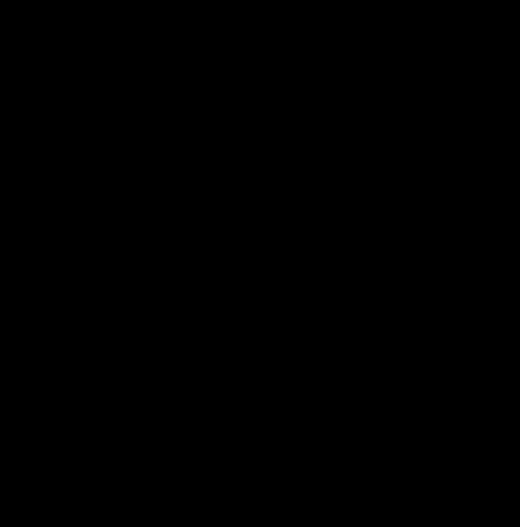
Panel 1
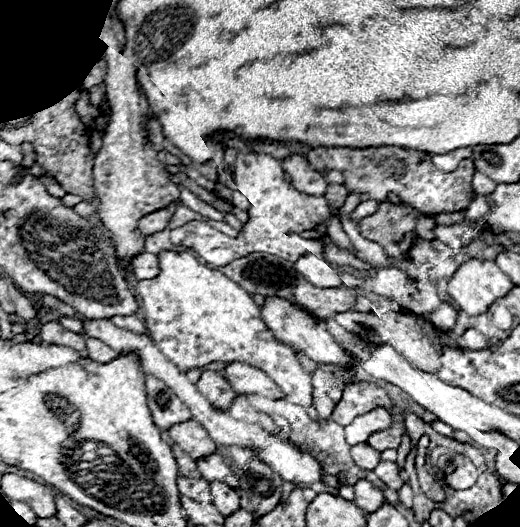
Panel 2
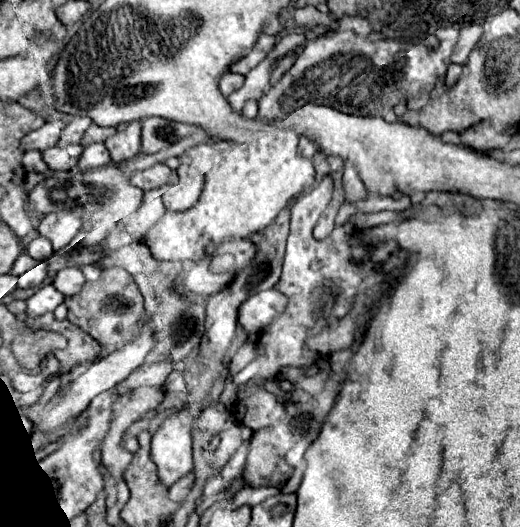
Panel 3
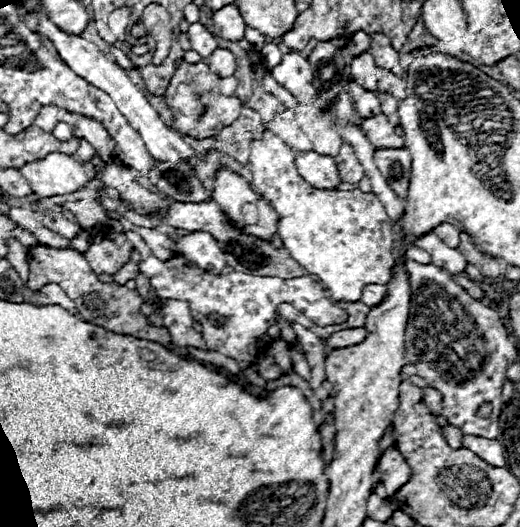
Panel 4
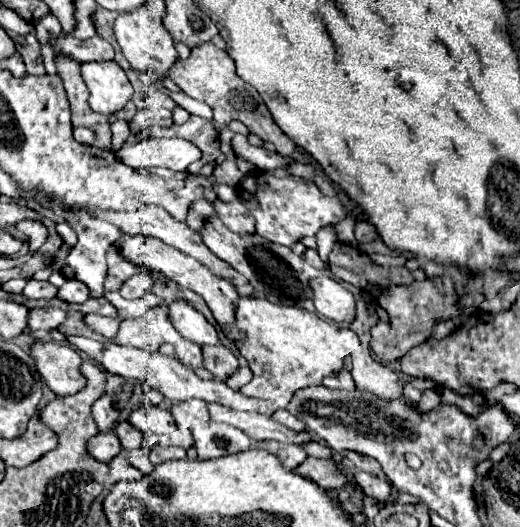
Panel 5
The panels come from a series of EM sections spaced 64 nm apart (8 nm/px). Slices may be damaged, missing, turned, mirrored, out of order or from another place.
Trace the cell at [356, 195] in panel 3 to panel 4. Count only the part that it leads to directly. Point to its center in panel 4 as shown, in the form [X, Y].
[345, 337]

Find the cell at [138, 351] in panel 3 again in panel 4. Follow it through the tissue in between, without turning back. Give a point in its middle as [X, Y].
[165, 144]

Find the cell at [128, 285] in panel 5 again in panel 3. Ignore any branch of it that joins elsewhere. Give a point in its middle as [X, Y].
[169, 314]

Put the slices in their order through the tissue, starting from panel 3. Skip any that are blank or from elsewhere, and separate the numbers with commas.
3, 4, 2, 5

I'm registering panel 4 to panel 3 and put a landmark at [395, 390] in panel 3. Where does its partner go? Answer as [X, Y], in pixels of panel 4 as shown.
[132, 393]

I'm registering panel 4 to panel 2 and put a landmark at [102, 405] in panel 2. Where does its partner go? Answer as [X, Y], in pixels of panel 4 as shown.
[456, 176]

